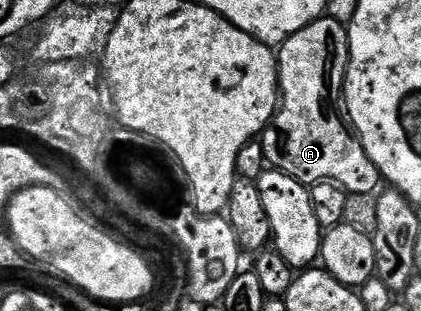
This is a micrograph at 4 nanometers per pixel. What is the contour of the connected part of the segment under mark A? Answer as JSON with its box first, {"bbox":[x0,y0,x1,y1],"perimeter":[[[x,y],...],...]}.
{"bbox":[259,17,382,195],"perimeter":[[[328,17],[319,18],[307,25],[307,29],[299,29],[299,33],[282,43],[276,57],[279,106],[275,125],[266,127],[259,139],[261,148],[265,150],[266,164],[306,185],[329,179],[351,195],[373,195],[382,186],[381,174],[367,157],[361,140],[343,114],[345,70],[349,67],[349,33],[346,24]]]}

